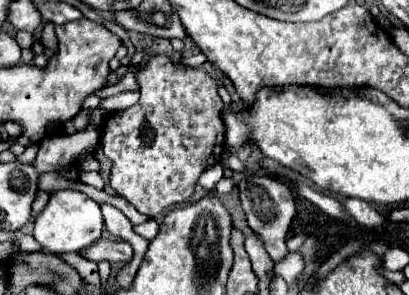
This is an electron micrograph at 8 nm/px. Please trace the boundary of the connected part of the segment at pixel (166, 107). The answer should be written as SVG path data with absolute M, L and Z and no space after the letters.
M152 55L144 65L140 65L136 71L136 83L140 87L140 101L128 109L106 115L98 147L112 161L112 189L140 213L154 219L166 207L188 201L200 175L220 161L224 151L224 123L220 117L224 103L218 97L218 83L206 71L178 67L168 55Z

